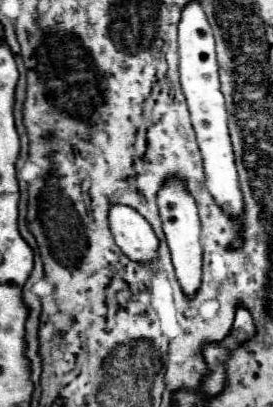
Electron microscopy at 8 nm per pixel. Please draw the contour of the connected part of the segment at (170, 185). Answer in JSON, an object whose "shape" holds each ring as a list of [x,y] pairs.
{"shape":[[[179,175],[165,177],[165,181],[161,183],[159,193],[157,193],[157,205],[159,205],[159,215],[161,215],[161,221],[163,221],[167,245],[171,249],[177,279],[179,279],[179,283],[181,283],[181,287],[187,295],[195,295],[195,291],[201,283],[201,255],[203,255],[203,249],[201,249],[201,243],[199,243],[201,225],[199,225],[195,199],[187,191],[185,179],[179,177]]]}

